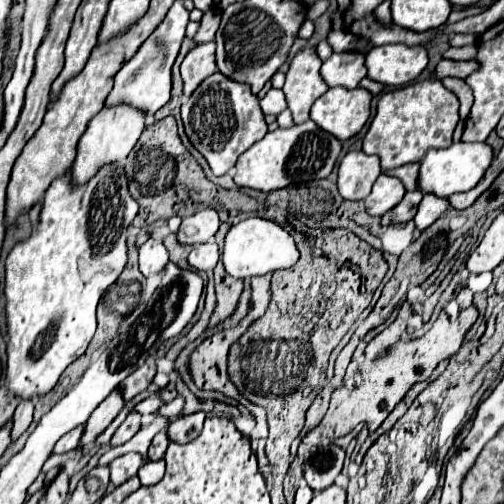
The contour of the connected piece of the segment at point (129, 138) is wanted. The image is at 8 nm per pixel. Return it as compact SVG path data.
M114 106L114 108L100 110L90 120L88 130L84 132L84 136L78 142L78 156L70 170L72 184L74 186L86 184L98 172L98 168L106 166L106 164L122 164L126 160L126 156L130 154L130 150L134 148L134 144L138 142L142 130L144 130L144 114L138 112L136 108Z

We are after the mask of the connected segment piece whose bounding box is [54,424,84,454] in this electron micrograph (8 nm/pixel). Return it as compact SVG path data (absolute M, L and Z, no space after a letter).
M84 424L78 426L78 428L74 428L74 430L70 430L66 436L62 436L62 438L58 440L54 452L62 454L62 452L68 452L68 450L74 450L74 448L78 446L78 440L82 438L82 432L84 432Z

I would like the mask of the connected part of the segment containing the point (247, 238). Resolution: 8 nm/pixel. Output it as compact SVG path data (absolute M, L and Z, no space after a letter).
M252 216L234 224L226 234L226 242L222 250L222 262L224 262L226 272L242 280L258 276L258 274L270 274L282 268L292 268L292 264L298 262L298 256L300 252L290 232L274 224L274 220L266 220L260 216Z

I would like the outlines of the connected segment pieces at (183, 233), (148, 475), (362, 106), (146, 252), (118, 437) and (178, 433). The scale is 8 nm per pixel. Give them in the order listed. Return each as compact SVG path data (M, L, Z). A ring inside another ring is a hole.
M214 208L200 210L188 218L182 220L182 226L178 230L178 240L182 244L202 244L214 240L214 234L220 228L220 218Z
M164 458L156 460L152 466L142 466L142 468L138 470L140 482L142 482L142 484L154 484L154 482L158 482L158 480L164 476L164 466L166 466Z
M330 88L322 94L310 112L310 118L338 140L358 134L370 118L372 94L366 88Z
M150 238L140 246L140 272L144 276L162 272L166 264L168 264L168 250L162 242Z
M132 410L128 416L126 416L126 420L120 424L120 428L114 432L114 436L112 436L112 440L110 440L110 446L114 448L114 446L122 446L124 442L128 442L136 432L138 432L138 428L140 428L140 414L136 412L136 410Z
M194 412L194 414L188 414L188 416L180 416L178 420L174 420L168 426L170 440L180 442L180 444L194 440L200 434L200 430L202 430L204 418L206 418L204 412Z

